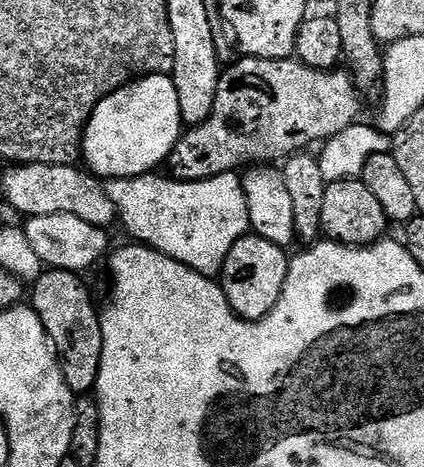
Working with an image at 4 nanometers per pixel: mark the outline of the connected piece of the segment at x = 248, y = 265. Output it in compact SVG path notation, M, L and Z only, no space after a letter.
M249 234L234 242L234 250L226 254L224 271L218 277L228 299L228 307L234 309L242 320L260 320L268 316L284 289L289 263L289 253L264 237Z

